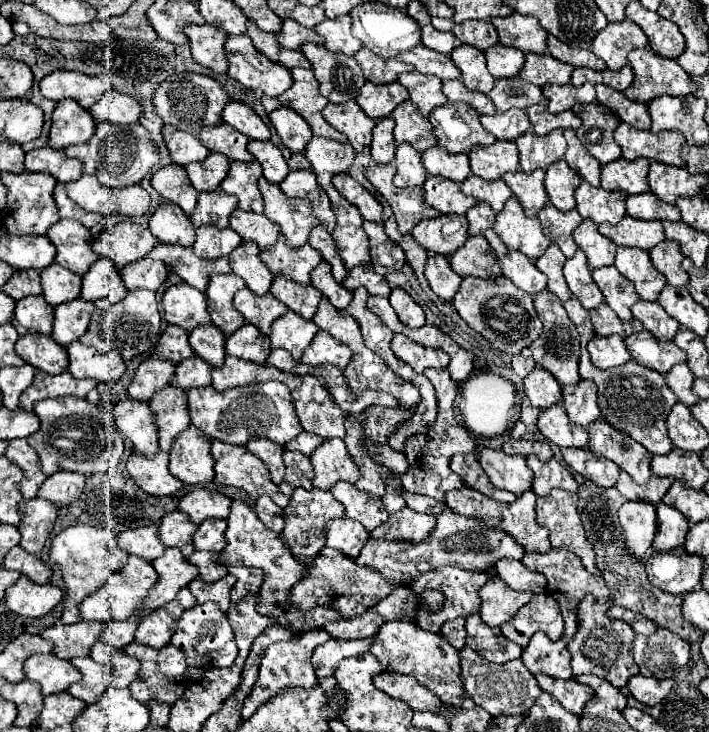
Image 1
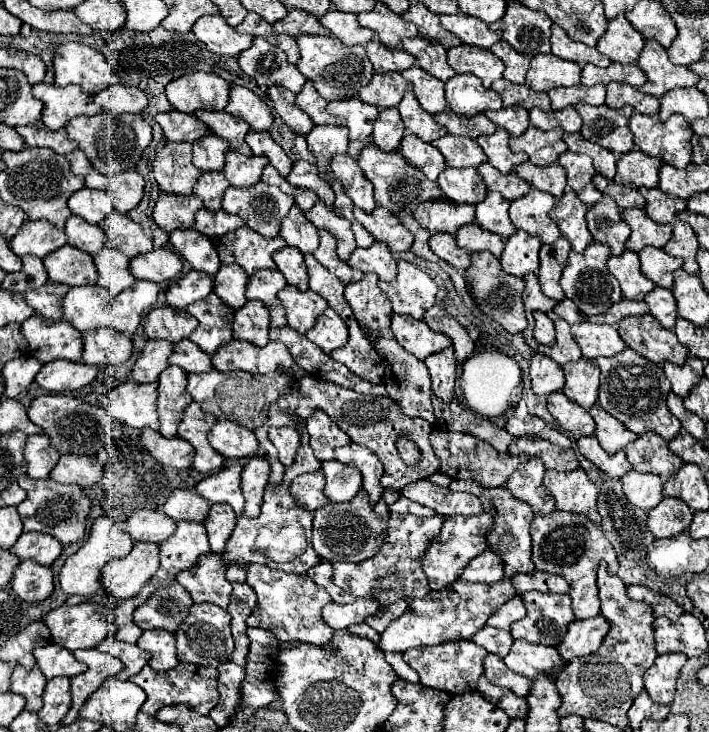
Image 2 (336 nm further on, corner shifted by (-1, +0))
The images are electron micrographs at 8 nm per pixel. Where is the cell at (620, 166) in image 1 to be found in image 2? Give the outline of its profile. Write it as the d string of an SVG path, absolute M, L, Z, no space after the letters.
M631 151L625 153L617 159L617 175L615 183L633 183L637 187L647 187L653 189L657 187L657 173L661 167L661 159L649 157L641 151Z

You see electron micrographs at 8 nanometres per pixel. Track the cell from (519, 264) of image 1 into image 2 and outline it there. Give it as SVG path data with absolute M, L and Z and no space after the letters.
M517 231L513 237L505 241L505 249L501 255L501 265L505 273L525 277L527 273L539 271L539 247L541 241L537 237L527 235L525 231Z

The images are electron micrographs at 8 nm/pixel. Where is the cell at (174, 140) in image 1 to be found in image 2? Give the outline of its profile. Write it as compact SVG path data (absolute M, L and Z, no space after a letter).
M179 111L159 113L159 115L155 115L155 121L161 125L167 141L193 143L199 137L205 137L209 133L207 125L197 121L195 115L187 115L187 113L179 113Z

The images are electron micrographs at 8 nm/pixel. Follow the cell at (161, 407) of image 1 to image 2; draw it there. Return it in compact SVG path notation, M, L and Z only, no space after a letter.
M167 367L157 381L159 381L157 407L159 407L159 419L161 419L161 435L175 437L183 411L193 401L185 389L187 373L179 367Z

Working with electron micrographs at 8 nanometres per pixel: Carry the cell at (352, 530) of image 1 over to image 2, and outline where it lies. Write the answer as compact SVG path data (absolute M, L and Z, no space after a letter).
M363 489L349 503L319 507L313 517L313 547L321 559L327 559L331 563L335 561L359 563L373 557L373 553L377 553L377 549L381 547L385 533L387 533L387 521L381 521L373 513L369 497Z

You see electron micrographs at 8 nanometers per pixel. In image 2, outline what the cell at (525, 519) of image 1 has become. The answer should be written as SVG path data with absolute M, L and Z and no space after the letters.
M531 457L525 465L519 465L513 475L503 485L511 491L511 495L527 505L531 505L533 515L549 515L553 511L553 499L545 493L543 487L543 461Z

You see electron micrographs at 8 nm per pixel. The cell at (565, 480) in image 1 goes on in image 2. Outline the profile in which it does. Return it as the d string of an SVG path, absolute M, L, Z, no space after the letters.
M521 437L509 447L511 455L529 455L529 457L539 457L545 465L545 469L555 469L555 471L575 471L579 469L579 461L575 457L573 449L561 449L545 439L537 437Z

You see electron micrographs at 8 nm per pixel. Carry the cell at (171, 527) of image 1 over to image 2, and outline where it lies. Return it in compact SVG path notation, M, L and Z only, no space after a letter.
M177 491L163 505L165 515L171 517L173 521L203 523L209 509L211 509L211 505L203 497L197 497L195 491Z

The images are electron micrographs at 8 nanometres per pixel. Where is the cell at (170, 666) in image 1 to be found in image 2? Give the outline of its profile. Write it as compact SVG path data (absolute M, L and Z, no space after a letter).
M151 629L143 631L137 641L137 647L151 653L149 667L153 671L169 671L177 667L177 653L175 653L175 635L165 629Z

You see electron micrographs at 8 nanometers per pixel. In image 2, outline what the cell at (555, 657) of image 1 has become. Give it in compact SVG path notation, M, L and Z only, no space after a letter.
M601 615L591 617L591 619L583 619L583 621L575 619L567 627L567 635L559 643L557 651L561 653L561 657L565 657L565 661L589 655L599 649L601 641L607 633L607 627L609 627L609 623Z

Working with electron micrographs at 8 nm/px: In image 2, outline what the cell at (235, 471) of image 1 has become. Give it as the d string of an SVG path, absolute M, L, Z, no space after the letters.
M217 421L209 433L209 443L225 459L249 459L259 449L255 433L241 429L231 421Z

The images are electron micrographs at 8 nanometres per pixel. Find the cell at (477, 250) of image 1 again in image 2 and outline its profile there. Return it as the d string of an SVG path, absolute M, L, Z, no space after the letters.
M475 223L459 227L459 231L455 235L455 241L461 249L467 249L469 253L491 251L495 257L499 257L501 251L503 251L503 239L497 237L495 233L489 233L489 231L481 229Z

